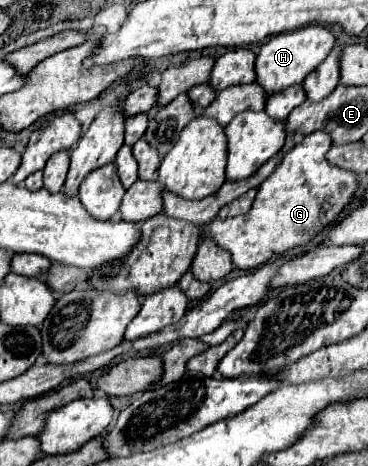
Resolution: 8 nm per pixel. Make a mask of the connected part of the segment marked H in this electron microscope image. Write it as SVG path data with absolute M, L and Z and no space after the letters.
M307 25L299 31L287 31L287 35L275 35L261 47L257 55L257 83L263 85L269 95L275 91L283 91L285 87L291 87L295 83L301 83L311 71L317 69L317 65L325 59L333 45L335 35L323 25Z

